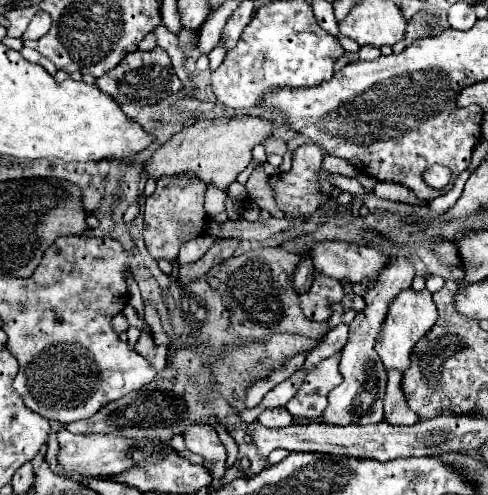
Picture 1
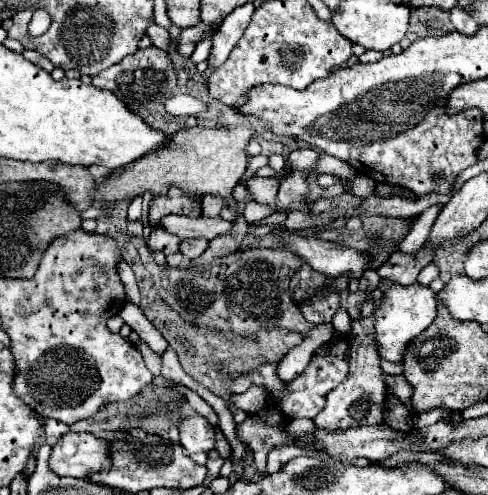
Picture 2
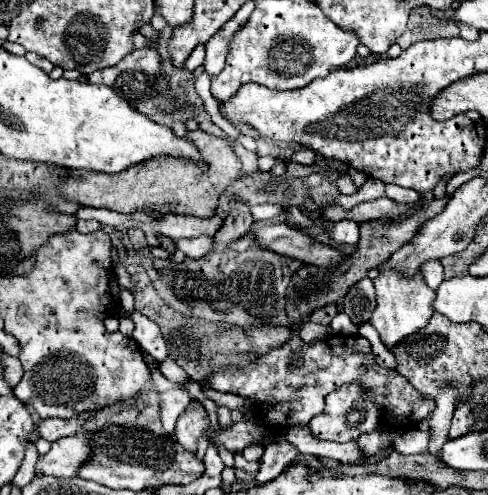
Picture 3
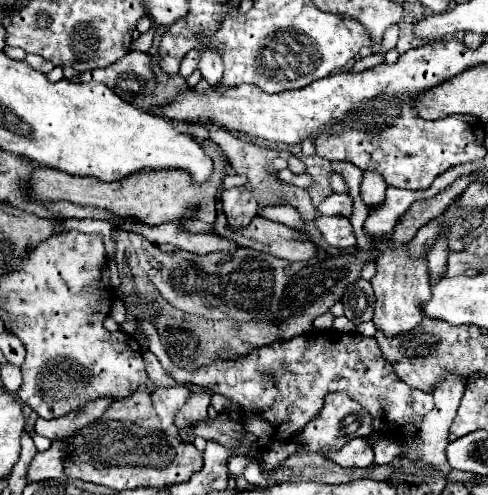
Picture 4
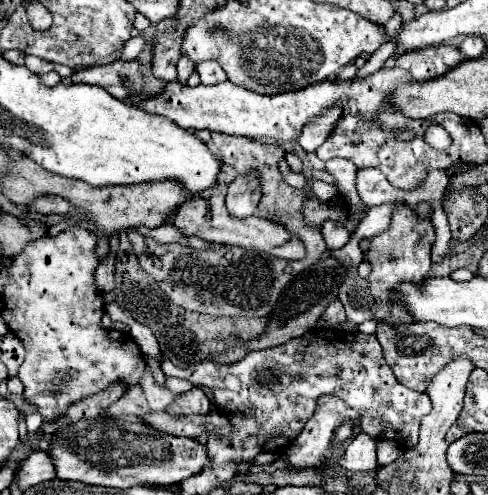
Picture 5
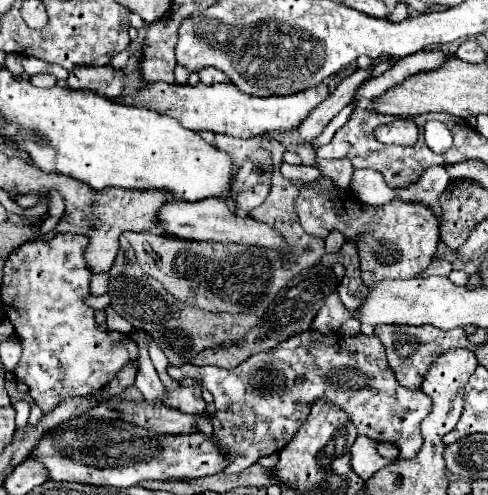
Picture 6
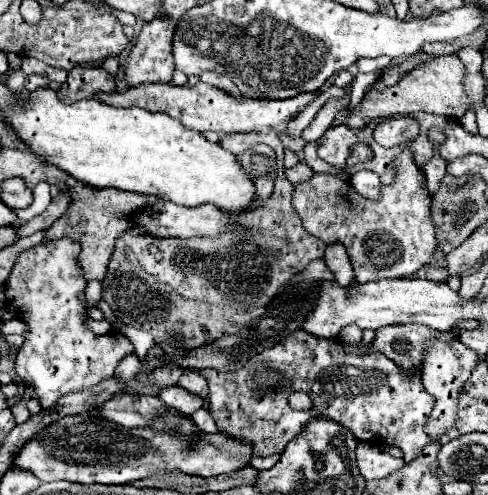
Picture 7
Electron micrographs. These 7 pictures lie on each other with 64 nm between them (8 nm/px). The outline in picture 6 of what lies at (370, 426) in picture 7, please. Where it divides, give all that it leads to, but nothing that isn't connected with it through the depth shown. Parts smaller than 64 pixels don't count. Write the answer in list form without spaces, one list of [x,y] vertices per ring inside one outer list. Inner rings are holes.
[[[306,330],[268,352],[252,354],[248,360],[244,360],[232,370],[224,370],[216,366],[194,366],[194,364],[184,364],[176,368],[170,364],[166,372],[176,380],[192,378],[202,386],[206,386],[206,390],[214,396],[216,412],[212,414],[212,424],[214,424],[212,440],[216,440],[224,456],[228,456],[228,466],[224,468],[224,474],[238,474],[244,468],[252,466],[258,458],[280,452],[298,432],[302,422],[308,418],[312,410],[312,402],[316,402],[316,398],[332,400],[332,404],[348,412],[354,426],[358,428],[358,434],[368,436],[376,442],[396,444],[402,458],[412,458],[420,450],[420,442],[422,442],[420,423],[427,413],[430,413],[432,406],[432,400],[422,390],[408,390],[398,384],[384,356],[384,346],[374,334],[340,336],[340,332],[322,334],[316,330]]]

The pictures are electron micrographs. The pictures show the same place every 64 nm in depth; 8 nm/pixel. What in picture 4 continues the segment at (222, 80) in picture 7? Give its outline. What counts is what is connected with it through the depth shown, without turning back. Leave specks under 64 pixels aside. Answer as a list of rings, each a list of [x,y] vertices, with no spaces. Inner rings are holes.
[[[216,46],[206,48],[206,52],[200,58],[200,66],[198,68],[200,68],[202,76],[208,80],[210,86],[216,86],[220,82],[220,78],[222,78],[222,56],[216,50]]]

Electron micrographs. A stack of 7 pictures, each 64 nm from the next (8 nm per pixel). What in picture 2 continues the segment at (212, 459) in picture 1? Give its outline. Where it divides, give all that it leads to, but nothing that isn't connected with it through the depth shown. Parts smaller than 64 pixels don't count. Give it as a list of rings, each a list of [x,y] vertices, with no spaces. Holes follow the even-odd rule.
[[[200,414],[188,416],[180,424],[180,444],[186,452],[216,452],[214,428]]]

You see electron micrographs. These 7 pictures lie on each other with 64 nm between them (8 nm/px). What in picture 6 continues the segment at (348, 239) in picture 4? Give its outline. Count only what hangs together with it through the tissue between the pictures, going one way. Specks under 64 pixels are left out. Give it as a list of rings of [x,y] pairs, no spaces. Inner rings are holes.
[[[330,232],[328,236],[326,236],[326,252],[336,252],[336,250],[340,250],[340,246],[344,244],[346,240],[344,240],[344,234],[342,232]]]

